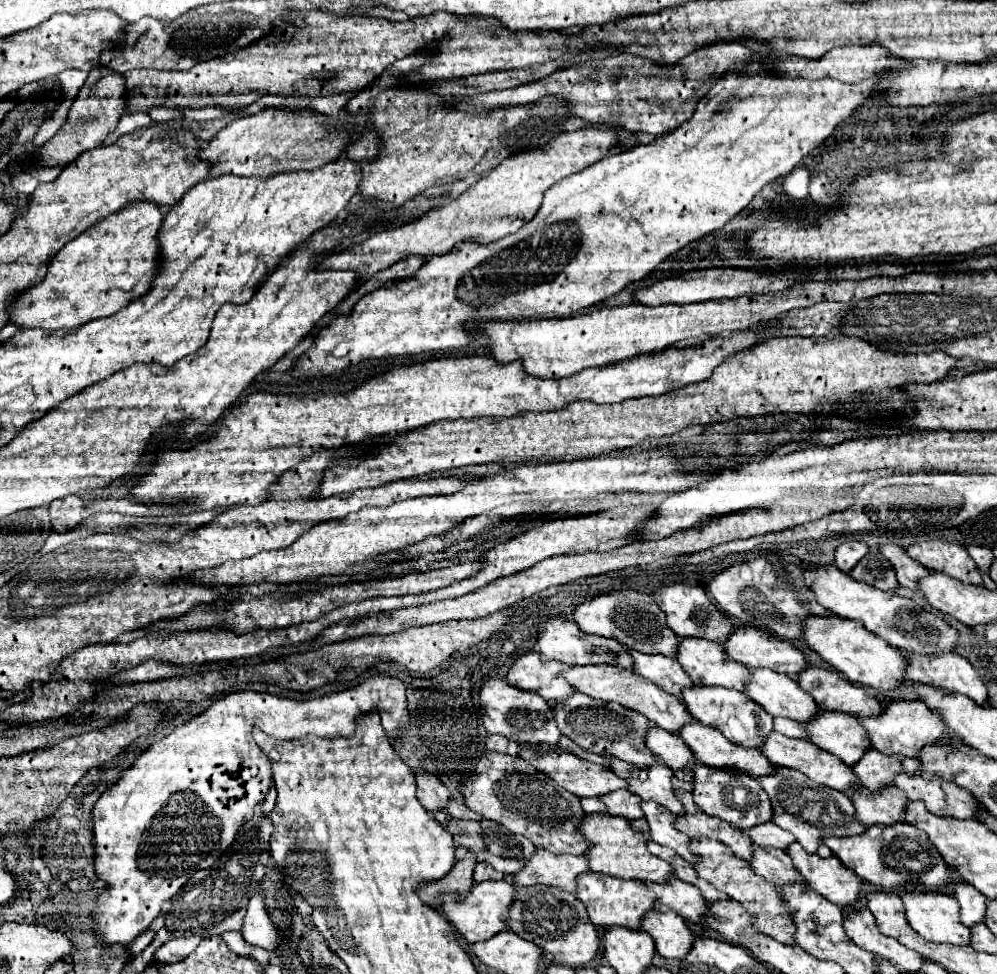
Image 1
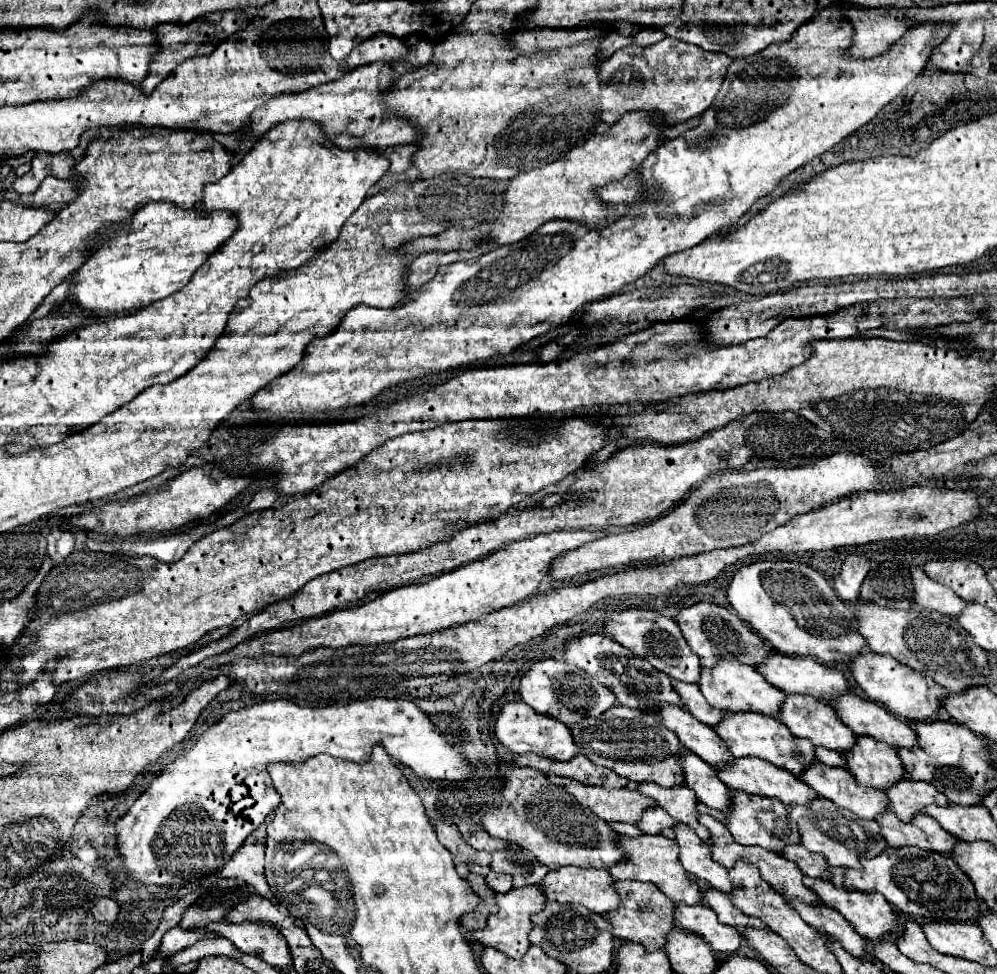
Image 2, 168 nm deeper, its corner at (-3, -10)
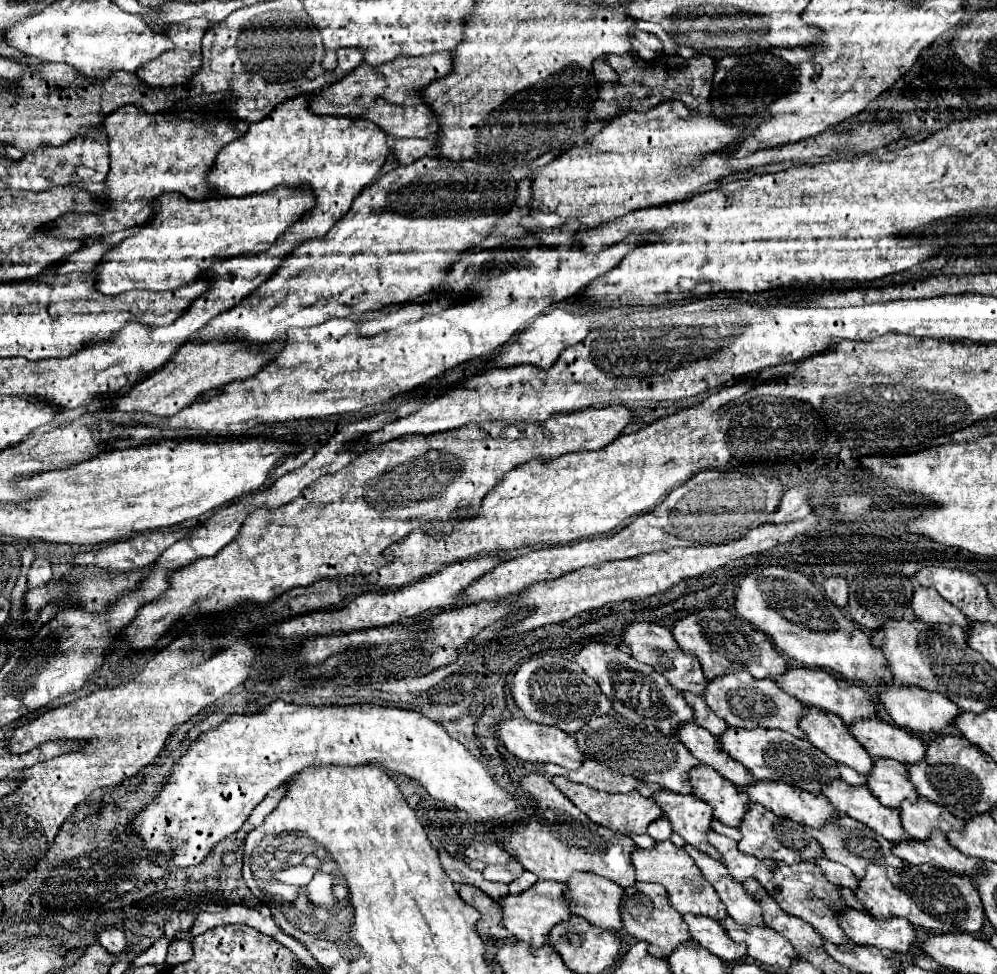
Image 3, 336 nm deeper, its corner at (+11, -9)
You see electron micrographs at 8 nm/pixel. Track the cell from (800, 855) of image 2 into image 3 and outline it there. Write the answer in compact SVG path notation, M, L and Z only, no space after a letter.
M819 858L815 864L825 870L825 876L829 876L829 882L837 882L837 886L845 886L851 890L859 888L859 880L855 878L855 874L847 866L827 860L827 858Z

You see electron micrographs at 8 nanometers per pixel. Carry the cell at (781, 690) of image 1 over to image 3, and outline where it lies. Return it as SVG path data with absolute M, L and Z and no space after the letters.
M809 710L809 714L801 720L801 728L807 732L809 742L813 742L813 746L835 762L853 768L863 776L871 772L873 758L851 736L849 726L845 726L845 722L841 722L835 714L827 714L825 710Z

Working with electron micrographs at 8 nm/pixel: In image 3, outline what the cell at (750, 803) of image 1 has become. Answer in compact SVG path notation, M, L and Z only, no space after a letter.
M757 804L749 806L739 830L743 834L739 842L739 850L757 858L771 858L771 860L783 860L787 864L797 864L797 862L809 862L823 856L821 844L801 824L781 818Z

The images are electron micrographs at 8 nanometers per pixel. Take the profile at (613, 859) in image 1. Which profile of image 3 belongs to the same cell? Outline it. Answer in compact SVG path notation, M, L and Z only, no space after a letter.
M671 840L659 842L651 850L635 848L633 864L635 864L635 870L637 870L637 880L639 882L657 882L657 884L663 884L667 888L669 902L677 912L695 914L695 916L703 914L703 916L711 916L715 920L725 920L727 918L725 904L717 896L715 888L703 878L695 860L683 848L677 848Z

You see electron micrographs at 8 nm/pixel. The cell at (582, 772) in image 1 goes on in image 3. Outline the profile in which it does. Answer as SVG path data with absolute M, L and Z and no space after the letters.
M555 776L553 784L575 804L579 806L581 812L589 814L589 818L597 824L607 826L609 830L617 830L621 834L647 834L647 826L655 820L659 820L663 816L663 810L651 800L641 796L637 790L629 792L629 794L609 794L609 792L601 792L601 790L593 790L589 786L583 784L575 784L563 776Z

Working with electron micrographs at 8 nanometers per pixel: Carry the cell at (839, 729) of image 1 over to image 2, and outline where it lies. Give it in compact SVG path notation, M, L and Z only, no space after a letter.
M869 735L855 737L853 747L841 753L841 757L847 761L847 771L859 785L885 789L905 775L897 749Z

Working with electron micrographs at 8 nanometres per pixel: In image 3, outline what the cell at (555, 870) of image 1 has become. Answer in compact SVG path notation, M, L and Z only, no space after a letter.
M573 874L567 888L573 914L603 930L617 932L623 928L619 906L625 890L621 886L595 874Z

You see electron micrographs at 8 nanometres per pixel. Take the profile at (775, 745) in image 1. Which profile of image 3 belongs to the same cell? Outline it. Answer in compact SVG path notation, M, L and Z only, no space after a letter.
M833 782L833 786L825 786L823 796L829 798L837 806L841 814L847 814L877 834L881 834L889 842L907 842L911 836L901 826L901 818L897 810L885 808L865 786L851 786L847 782Z

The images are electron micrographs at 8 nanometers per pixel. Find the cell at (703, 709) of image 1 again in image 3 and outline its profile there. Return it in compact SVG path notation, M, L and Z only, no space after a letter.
M733 730L719 738L723 750L731 754L731 758L739 760L757 780L781 780L791 786L797 786L811 794L821 794L821 786L829 786L833 780L839 780L841 774L837 770L837 762L833 762L827 754L817 750L809 740L793 738L781 730Z

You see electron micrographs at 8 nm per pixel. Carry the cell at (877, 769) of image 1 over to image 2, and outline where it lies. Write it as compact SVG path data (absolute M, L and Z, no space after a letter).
M909 777L899 779L897 783L889 785L885 789L885 795L889 799L891 811L901 819L901 821L911 821L913 815L919 811L925 811L927 805L949 805L947 797L937 791L931 783L927 781L913 781Z

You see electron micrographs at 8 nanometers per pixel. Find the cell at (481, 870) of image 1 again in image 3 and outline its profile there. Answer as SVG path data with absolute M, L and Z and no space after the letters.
M511 860L509 864L501 866L501 864L491 864L483 870L483 876L489 878L489 880L495 880L495 882L513 882L519 878L519 874L523 874L523 866L517 862L517 860Z

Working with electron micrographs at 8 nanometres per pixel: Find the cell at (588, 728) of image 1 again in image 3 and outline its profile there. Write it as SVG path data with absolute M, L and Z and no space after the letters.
M609 714L607 718L593 718L587 726L583 726L577 734L579 750L585 754L585 758L603 762L605 766L613 770L621 770L631 776L639 776L645 782L659 784L665 790L691 794L689 784L689 772L695 766L701 766L701 762L689 752L685 744L677 736L661 734L653 726L633 726L631 722L625 722L619 714Z

